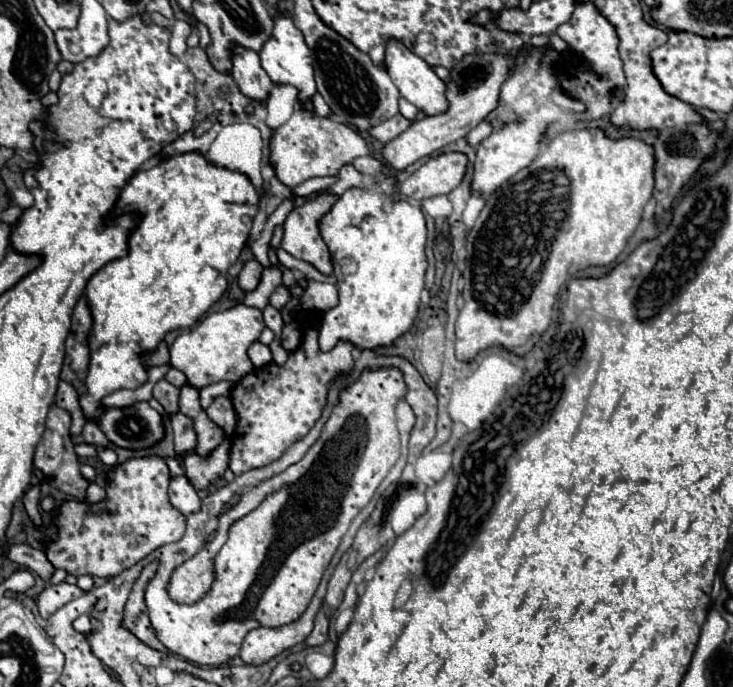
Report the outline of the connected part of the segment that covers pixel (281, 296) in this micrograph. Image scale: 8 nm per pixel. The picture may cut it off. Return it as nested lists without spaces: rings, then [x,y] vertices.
[[[286,285],[276,287],[276,293],[274,293],[274,305],[276,305],[276,309],[282,309],[290,299],[292,299],[292,293],[290,293],[290,289]]]

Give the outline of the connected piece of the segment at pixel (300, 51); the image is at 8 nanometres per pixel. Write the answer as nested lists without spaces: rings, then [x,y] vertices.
[[[276,17],[274,21],[274,33],[272,39],[268,39],[260,51],[260,59],[262,59],[262,67],[268,73],[268,77],[272,79],[272,83],[278,85],[292,85],[298,89],[298,101],[302,103],[302,107],[306,107],[312,97],[316,95],[316,83],[314,83],[314,69],[312,69],[312,55],[308,45],[304,43],[304,35],[300,35],[300,31],[296,29],[296,25],[292,23],[290,17]]]

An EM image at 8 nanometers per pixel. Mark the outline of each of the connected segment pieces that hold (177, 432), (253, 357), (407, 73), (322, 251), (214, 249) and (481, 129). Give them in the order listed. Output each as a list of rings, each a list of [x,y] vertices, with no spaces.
[[[154,398],[150,399],[148,403],[170,421],[174,433],[174,451],[176,451],[176,455],[184,457],[184,455],[188,455],[188,451],[194,451],[196,433],[194,433],[192,420],[181,412],[177,412],[173,416],[167,414]]]
[[[260,341],[252,343],[252,347],[248,349],[248,357],[254,363],[254,367],[264,367],[264,365],[268,365],[272,361],[270,347],[264,345],[264,343],[260,343]]]
[[[390,41],[386,47],[386,69],[394,85],[400,89],[402,97],[408,99],[426,115],[440,115],[440,111],[448,107],[448,99],[444,99],[444,81],[438,79],[438,75],[426,61],[422,61],[418,55],[408,51],[400,41]]]
[[[320,191],[316,199],[308,199],[304,205],[294,207],[284,223],[282,247],[296,259],[316,265],[316,269],[326,275],[332,273],[332,259],[318,225],[336,199],[338,195]]]
[[[184,153],[184,155],[176,155],[176,157],[168,157],[164,159],[162,163],[158,163],[156,167],[148,169],[148,171],[142,171],[138,175],[134,175],[126,187],[120,191],[120,197],[112,209],[112,217],[118,217],[118,215],[124,215],[124,213],[134,213],[138,215],[138,225],[130,231],[128,235],[128,255],[122,257],[122,259],[116,259],[108,265],[104,265],[98,273],[92,275],[92,279],[88,281],[86,285],[86,299],[88,299],[88,307],[92,311],[92,335],[88,337],[88,347],[94,353],[90,353],[90,365],[88,365],[88,375],[84,379],[84,385],[86,385],[86,391],[80,395],[80,407],[84,411],[84,417],[86,419],[94,419],[94,421],[100,421],[100,415],[106,411],[102,407],[102,399],[118,389],[136,389],[140,385],[144,385],[148,381],[148,369],[144,367],[142,363],[142,355],[144,351],[154,351],[162,341],[164,341],[164,335],[168,331],[176,331],[176,329],[186,329],[186,327],[192,327],[196,325],[196,321],[224,295],[226,292],[226,271],[230,269],[230,265],[238,259],[248,235],[250,235],[250,227],[252,227],[252,215],[258,213],[258,203],[260,203],[260,195],[256,193],[254,185],[250,183],[250,179],[242,173],[234,173],[230,169],[222,169],[222,167],[216,167],[212,165],[204,155],[200,153]]]
[[[486,121],[486,123],[480,123],[478,127],[474,127],[474,129],[468,133],[466,141],[468,141],[472,147],[476,147],[476,145],[478,145],[482,139],[486,139],[490,133],[492,133],[492,127],[490,127],[490,123]]]

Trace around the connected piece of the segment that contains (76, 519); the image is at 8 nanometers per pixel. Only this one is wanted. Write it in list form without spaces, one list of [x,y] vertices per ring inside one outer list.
[[[128,459],[114,467],[110,475],[114,477],[108,477],[108,499],[104,503],[66,501],[60,507],[56,519],[60,529],[58,541],[46,547],[46,555],[56,569],[66,569],[76,577],[114,577],[142,561],[154,549],[182,539],[186,517],[168,501],[170,471],[164,459]]]

